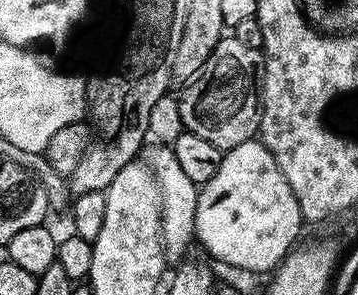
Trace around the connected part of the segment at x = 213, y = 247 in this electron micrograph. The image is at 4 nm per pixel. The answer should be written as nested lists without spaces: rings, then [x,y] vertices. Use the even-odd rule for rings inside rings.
[[[262,141],[242,142],[226,151],[221,160],[221,168],[213,172],[208,182],[202,183],[197,200],[195,238],[217,261],[235,270],[252,270],[255,274],[262,270],[274,271],[288,251],[300,241],[299,229],[304,229],[304,226],[303,217],[297,208],[297,196],[293,196],[289,180],[285,180],[281,168],[277,168],[273,152],[269,152]]]

